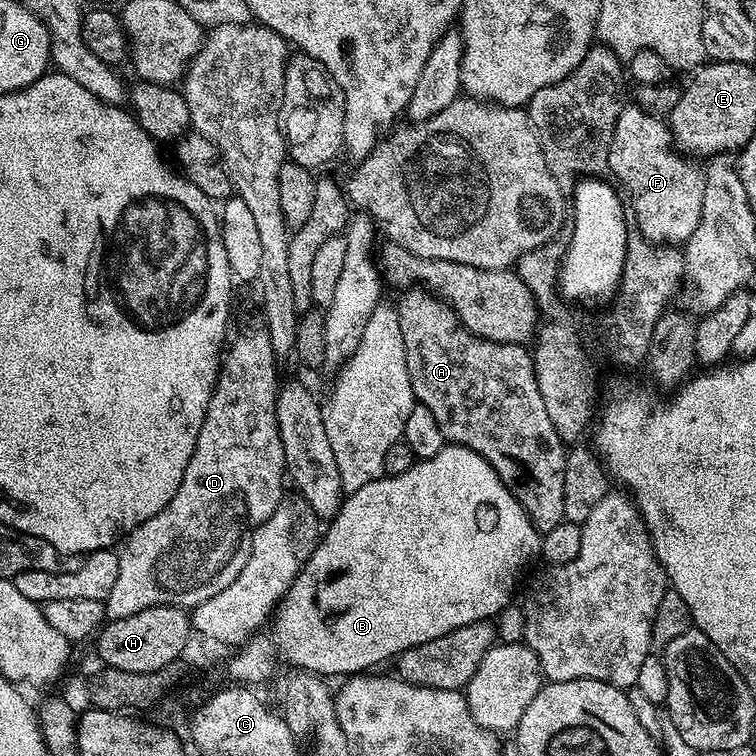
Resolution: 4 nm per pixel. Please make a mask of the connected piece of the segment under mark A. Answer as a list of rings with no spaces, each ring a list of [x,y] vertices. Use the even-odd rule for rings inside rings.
[[[413,286],[403,293],[404,296],[398,303],[396,313],[398,314],[398,326],[402,326],[402,342],[406,346],[406,370],[410,374],[410,386],[416,395],[416,403],[426,406],[430,414],[434,414],[434,419],[438,422],[438,427],[442,429],[445,441],[450,444],[461,444],[486,458],[490,466],[498,474],[498,478],[512,493],[518,498],[518,502],[526,510],[526,514],[532,520],[532,525],[537,532],[543,534],[554,530],[554,526],[565,523],[563,514],[563,468],[566,455],[566,445],[564,439],[554,430],[554,422],[550,422],[550,414],[546,414],[546,402],[542,402],[542,390],[538,390],[538,382],[534,374],[534,362],[532,361],[531,351],[522,344],[499,344],[493,340],[484,340],[476,336],[464,323],[457,318],[455,310],[450,305],[445,304],[438,296],[432,295],[423,286]]]

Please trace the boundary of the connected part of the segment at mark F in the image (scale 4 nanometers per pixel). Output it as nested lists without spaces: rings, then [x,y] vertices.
[[[635,106],[621,108],[606,166],[616,175],[626,196],[628,191],[627,199],[634,210],[634,218],[638,218],[636,228],[651,244],[683,246],[694,230],[698,230],[705,169],[696,164],[699,163],[695,159],[677,149],[671,127],[661,117],[646,114],[646,110]]]

